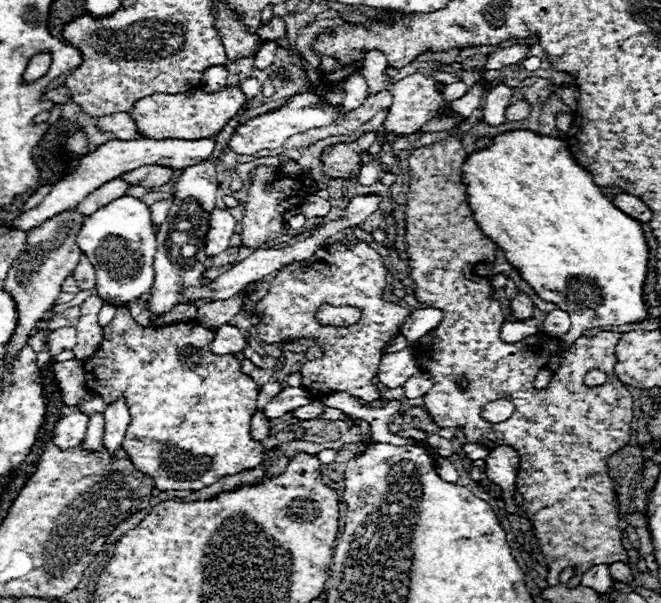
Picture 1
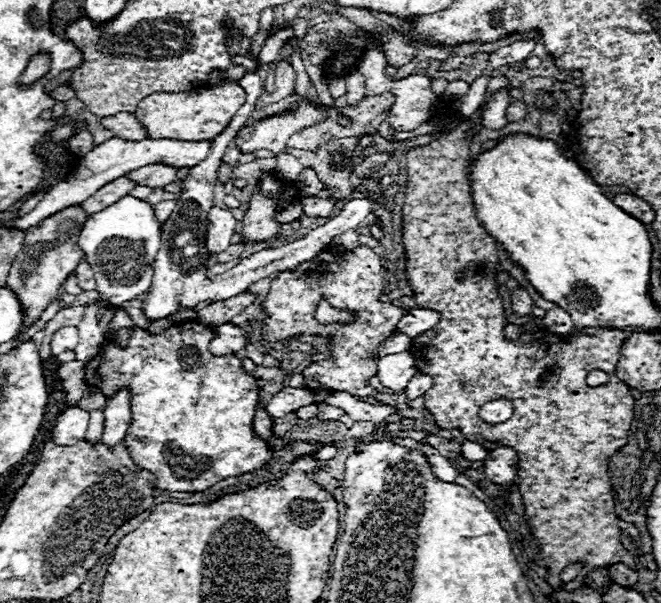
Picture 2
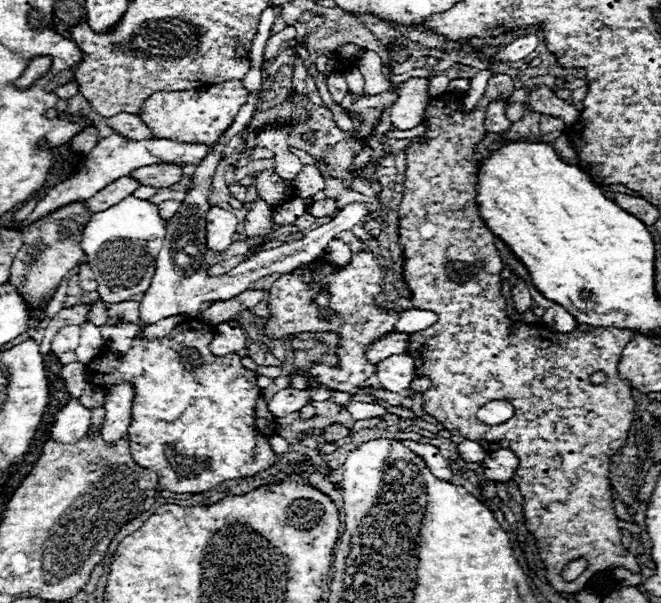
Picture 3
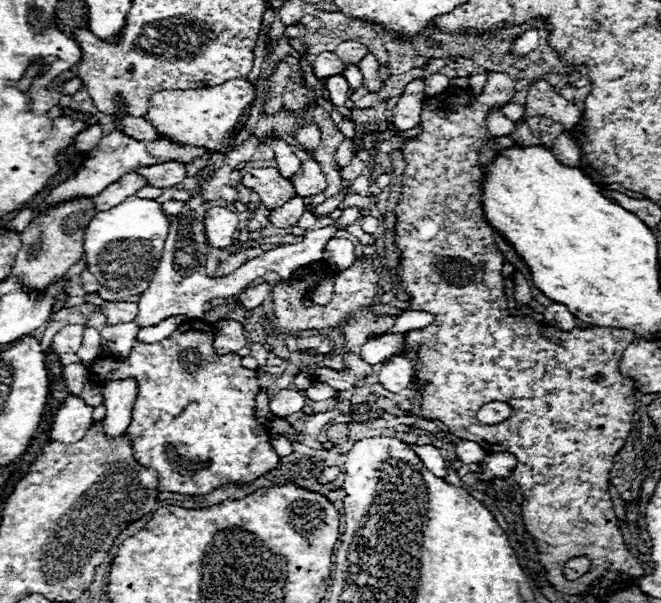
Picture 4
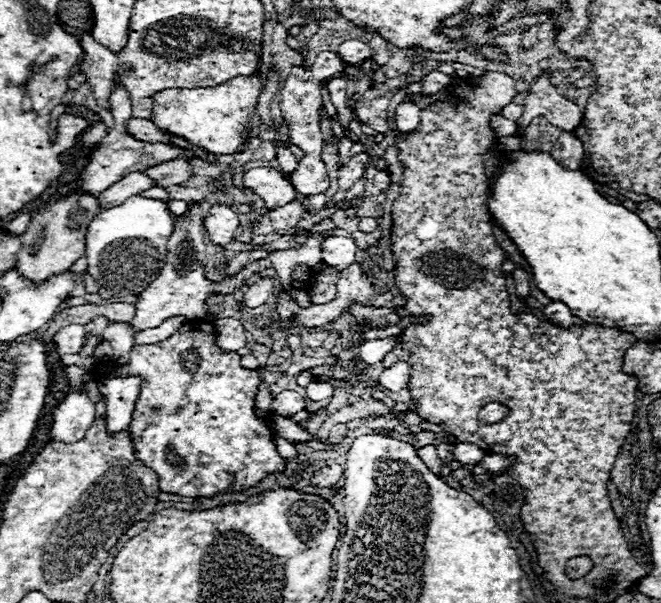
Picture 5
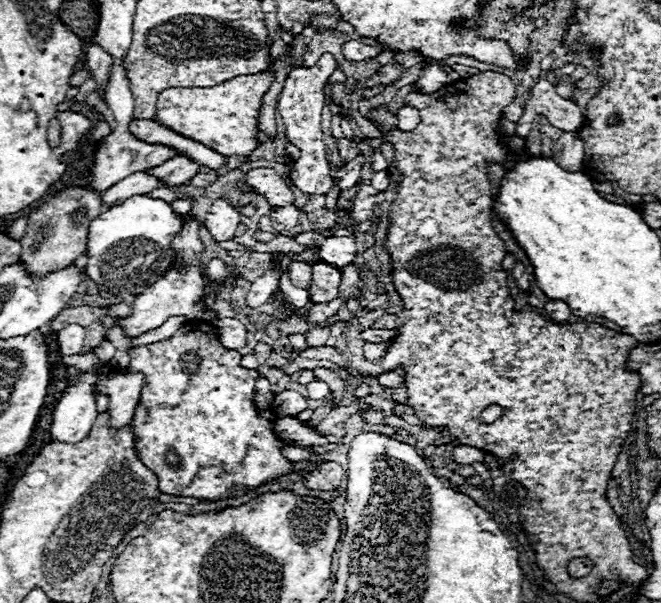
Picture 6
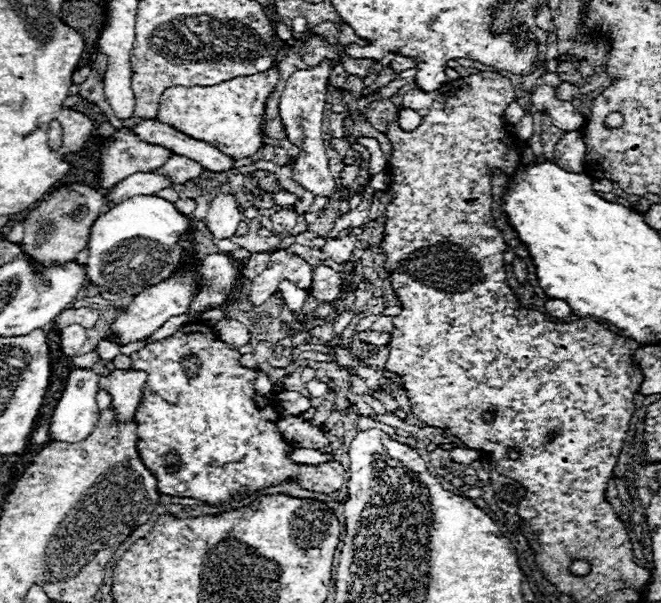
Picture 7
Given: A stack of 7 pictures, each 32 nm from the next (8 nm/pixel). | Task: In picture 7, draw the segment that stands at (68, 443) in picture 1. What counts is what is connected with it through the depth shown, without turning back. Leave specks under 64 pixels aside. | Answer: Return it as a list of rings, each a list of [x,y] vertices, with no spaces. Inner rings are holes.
[[[74,368],[74,372],[68,376],[68,384],[66,390],[62,394],[62,398],[58,400],[58,406],[54,408],[52,414],[52,424],[50,424],[50,438],[58,440],[58,442],[82,442],[84,438],[88,438],[88,434],[92,432],[100,410],[96,404],[96,392],[98,392],[98,374],[92,370],[82,370],[82,368]]]

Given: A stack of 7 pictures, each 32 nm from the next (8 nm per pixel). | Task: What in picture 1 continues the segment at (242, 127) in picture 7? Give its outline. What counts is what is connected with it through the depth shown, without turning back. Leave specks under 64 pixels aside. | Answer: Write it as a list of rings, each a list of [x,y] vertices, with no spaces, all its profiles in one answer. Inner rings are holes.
[[[224,88],[216,94],[204,94],[200,90],[188,90],[184,94],[152,94],[138,100],[128,112],[142,136],[152,140],[176,138],[176,140],[200,140],[218,134],[230,116],[234,116],[244,104],[240,88]]]

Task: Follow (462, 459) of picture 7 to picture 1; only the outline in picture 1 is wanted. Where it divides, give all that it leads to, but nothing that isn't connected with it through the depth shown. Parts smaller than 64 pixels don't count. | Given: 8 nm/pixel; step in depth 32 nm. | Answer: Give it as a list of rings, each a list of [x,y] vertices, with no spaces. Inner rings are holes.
[[[472,442],[464,444],[462,450],[464,450],[464,456],[466,456],[468,460],[484,460],[484,458],[488,456],[488,452],[490,452],[486,446],[482,446],[482,444],[472,444]]]

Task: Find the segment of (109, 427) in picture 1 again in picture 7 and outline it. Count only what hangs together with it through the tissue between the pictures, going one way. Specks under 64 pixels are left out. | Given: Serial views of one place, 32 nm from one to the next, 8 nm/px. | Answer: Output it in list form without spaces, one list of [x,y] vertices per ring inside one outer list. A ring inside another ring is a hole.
[[[114,370],[108,378],[100,378],[100,390],[112,396],[112,410],[116,422],[130,422],[142,398],[142,388],[146,384],[146,372],[140,370]]]

